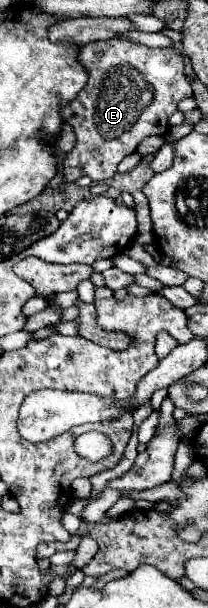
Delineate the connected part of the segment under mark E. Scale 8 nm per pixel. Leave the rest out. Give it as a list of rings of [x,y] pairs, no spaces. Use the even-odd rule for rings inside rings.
[[[125,40],[89,42],[79,50],[79,64],[89,72],[89,80],[79,96],[61,106],[61,116],[73,126],[77,142],[63,160],[65,182],[81,176],[107,180],[117,172],[119,162],[137,152],[141,140],[169,132],[169,118],[177,104],[191,94],[183,74],[183,56],[175,48],[147,48]]]

